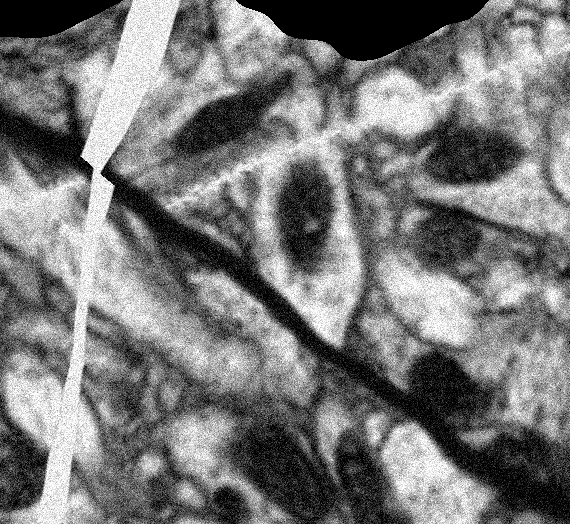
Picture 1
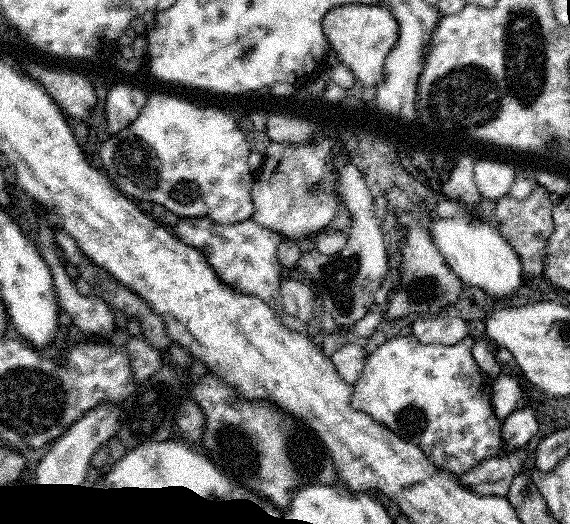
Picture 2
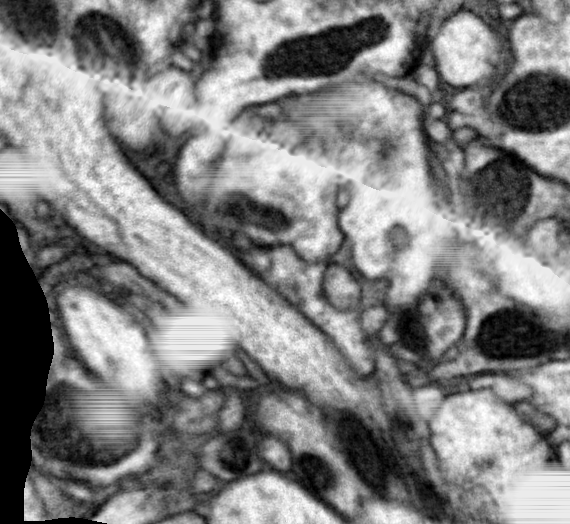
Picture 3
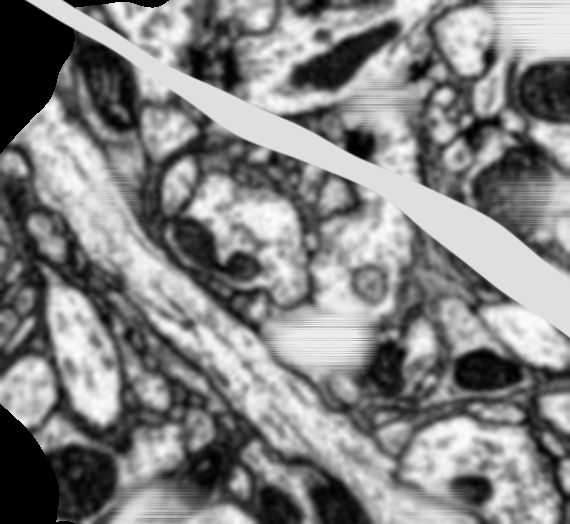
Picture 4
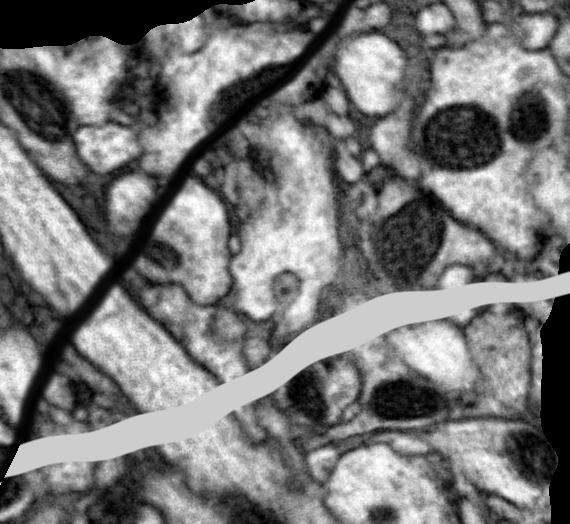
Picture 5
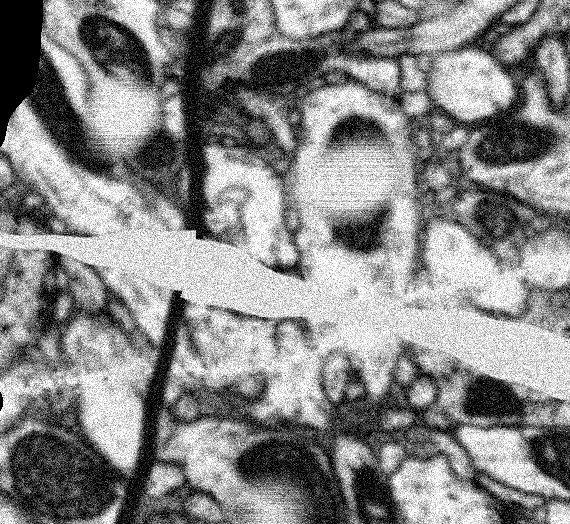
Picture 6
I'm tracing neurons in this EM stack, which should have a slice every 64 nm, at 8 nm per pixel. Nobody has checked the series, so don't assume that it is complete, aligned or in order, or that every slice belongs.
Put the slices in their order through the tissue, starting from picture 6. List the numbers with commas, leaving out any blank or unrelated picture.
6, 1, 3, 5, 4, 2

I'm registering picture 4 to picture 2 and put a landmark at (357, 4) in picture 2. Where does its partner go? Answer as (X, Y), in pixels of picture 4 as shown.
(455, 5)

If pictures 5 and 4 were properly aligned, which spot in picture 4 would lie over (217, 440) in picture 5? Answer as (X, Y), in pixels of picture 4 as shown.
(295, 405)

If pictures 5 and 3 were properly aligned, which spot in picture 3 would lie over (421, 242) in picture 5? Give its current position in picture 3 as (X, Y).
(509, 196)

